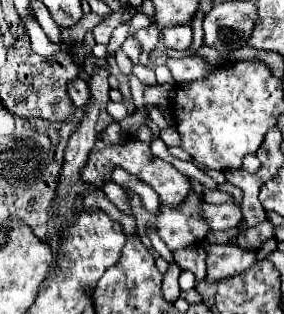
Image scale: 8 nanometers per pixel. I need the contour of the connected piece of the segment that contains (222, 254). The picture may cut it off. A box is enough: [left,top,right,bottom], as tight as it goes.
[203,240,259,282]

